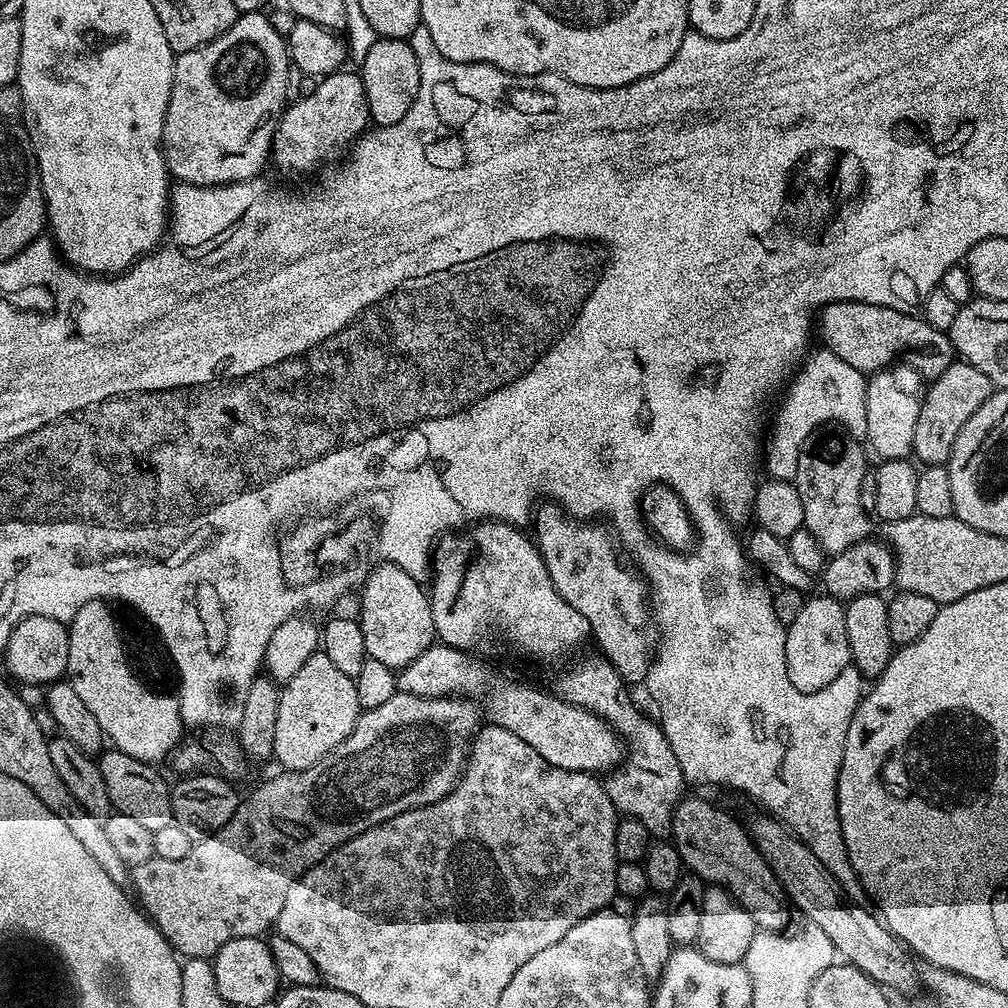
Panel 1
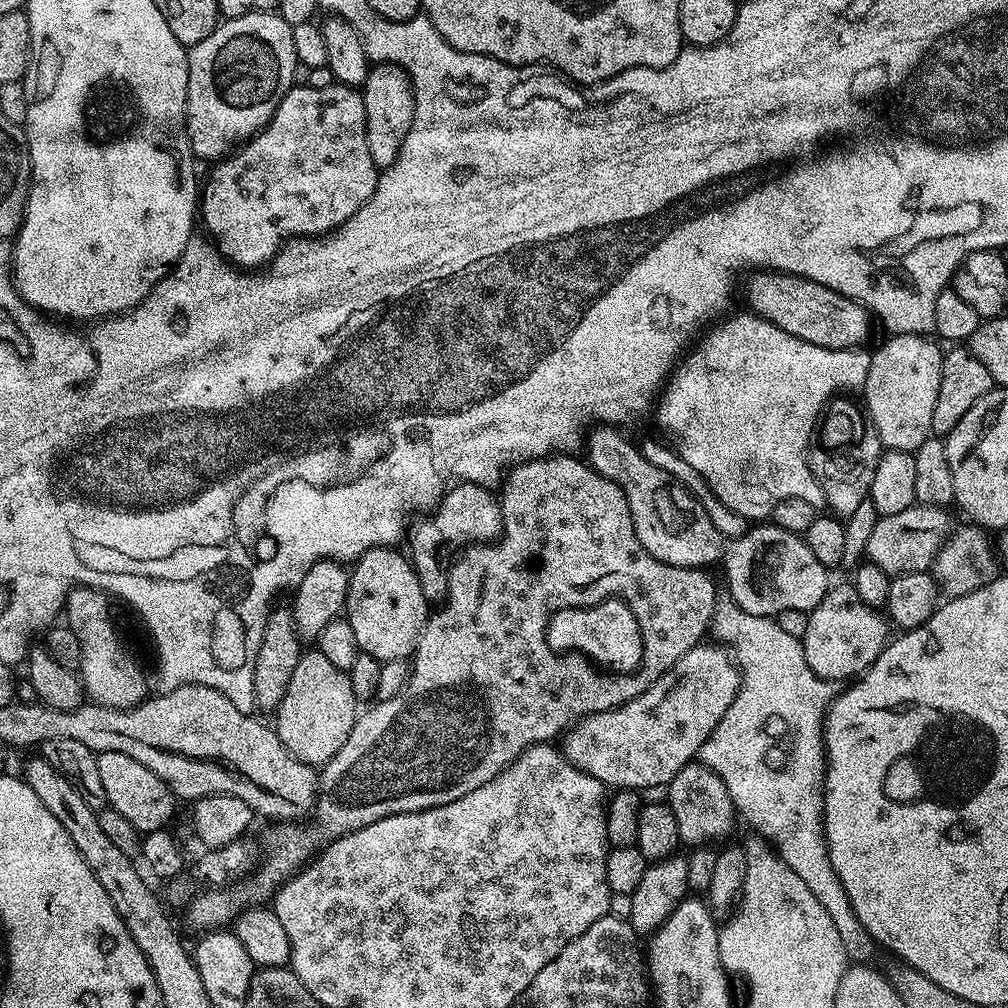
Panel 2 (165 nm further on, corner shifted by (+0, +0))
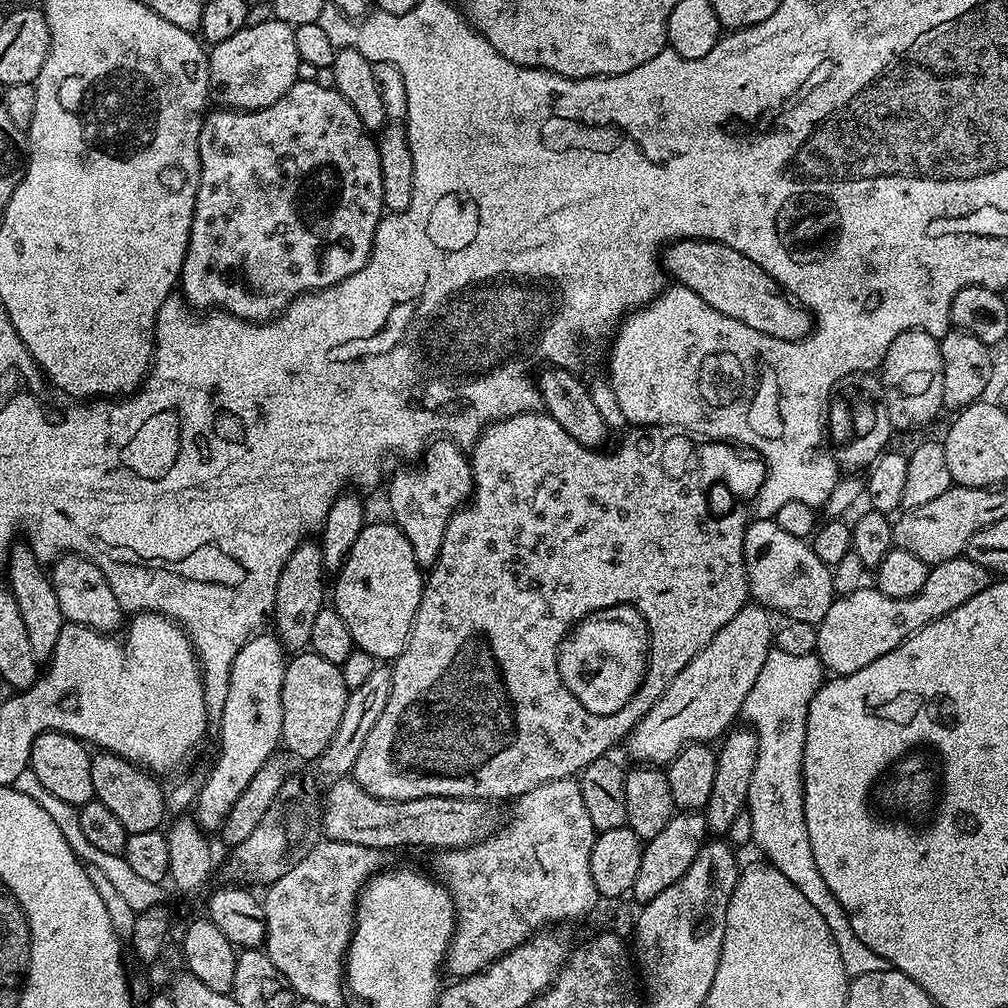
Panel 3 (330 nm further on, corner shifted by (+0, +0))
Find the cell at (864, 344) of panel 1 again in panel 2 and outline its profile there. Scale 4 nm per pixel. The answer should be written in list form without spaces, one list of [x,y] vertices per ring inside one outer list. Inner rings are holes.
[[[760,270],[753,276],[756,277],[748,284],[751,311],[786,330],[786,334],[794,334],[794,338],[802,338],[802,342],[823,348],[859,348],[867,345],[873,317],[861,301],[851,300],[830,290],[830,286],[822,286],[810,278],[791,276],[788,272]]]

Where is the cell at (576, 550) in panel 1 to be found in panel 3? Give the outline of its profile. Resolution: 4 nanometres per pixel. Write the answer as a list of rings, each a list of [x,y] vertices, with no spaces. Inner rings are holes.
[[[537,410],[535,412],[523,412],[517,416],[505,416],[504,419],[489,424],[484,429],[480,439],[471,445],[472,495],[468,503],[463,508],[459,508],[448,520],[446,534],[442,538],[442,550],[424,581],[424,589],[420,595],[420,605],[412,623],[412,632],[408,636],[408,645],[404,647],[402,654],[391,665],[392,689],[390,690],[390,702],[386,702],[386,710],[382,710],[378,722],[374,722],[374,730],[370,730],[370,734],[366,734],[366,742],[362,742],[362,751],[359,752],[358,760],[354,762],[350,773],[351,779],[355,780],[358,786],[362,786],[366,790],[366,794],[370,794],[379,800],[417,800],[418,798],[430,798],[431,796],[449,796],[450,798],[462,798],[463,800],[486,800],[489,802],[505,800],[505,802],[508,802],[517,796],[534,790],[538,786],[542,786],[546,782],[575,777],[584,771],[584,767],[590,761],[597,760],[600,756],[608,756],[611,753],[611,748],[619,740],[621,743],[627,737],[634,725],[650,710],[650,706],[654,706],[654,702],[658,702],[658,698],[662,698],[662,694],[668,689],[670,682],[674,682],[674,678],[678,678],[678,674],[682,674],[682,670],[686,670],[688,663],[707,646],[710,638],[714,638],[714,634],[718,634],[718,630],[722,630],[722,626],[726,626],[726,622],[730,622],[730,618],[734,618],[734,614],[738,614],[744,609],[745,604],[749,603],[747,568],[744,565],[743,544],[740,542],[740,531],[746,527],[746,519],[744,520],[743,514],[728,512],[725,516],[716,517],[708,509],[708,499],[710,498],[708,492],[684,492],[684,488],[680,488],[680,484],[672,484],[672,480],[668,480],[668,476],[664,476],[664,472],[660,472],[660,456],[656,456],[656,448],[652,448],[652,444],[648,444],[648,440],[636,440],[636,436],[627,435],[621,440],[621,444],[613,452],[588,448],[586,445],[575,441],[546,411]],[[627,603],[640,612],[649,630],[648,665],[645,670],[644,680],[638,686],[637,692],[626,703],[626,706],[622,707],[622,710],[618,710],[617,713],[606,717],[601,716],[601,714],[590,714],[590,711],[586,710],[586,707],[582,706],[577,698],[574,698],[574,694],[570,690],[566,690],[566,686],[562,684],[562,679],[559,677],[556,655],[559,654],[560,642],[584,617],[591,615],[593,612],[602,611],[604,608],[613,608],[618,604]]]

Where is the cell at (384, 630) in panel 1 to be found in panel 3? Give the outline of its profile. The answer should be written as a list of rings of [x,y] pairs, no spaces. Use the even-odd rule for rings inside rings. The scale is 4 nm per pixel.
[[[395,522],[388,524],[365,523],[364,528],[354,538],[354,546],[350,546],[350,554],[344,557],[344,564],[335,573],[336,585],[331,585],[330,600],[336,612],[350,629],[353,645],[366,654],[370,654],[378,662],[394,662],[408,645],[408,636],[412,632],[412,623],[420,605],[420,595],[424,589],[425,577],[414,558],[414,550],[410,550],[410,542],[406,542],[406,534]]]

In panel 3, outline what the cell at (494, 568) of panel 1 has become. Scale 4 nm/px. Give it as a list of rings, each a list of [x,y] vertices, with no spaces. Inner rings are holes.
[[[437,438],[424,449],[422,459],[413,468],[400,468],[392,476],[388,484],[388,508],[392,511],[391,519],[406,534],[406,542],[410,542],[410,550],[414,550],[414,558],[422,570],[431,569],[438,554],[442,550],[442,538],[446,534],[448,520],[459,508],[468,503],[472,495],[472,466],[465,449],[453,444],[447,438]]]

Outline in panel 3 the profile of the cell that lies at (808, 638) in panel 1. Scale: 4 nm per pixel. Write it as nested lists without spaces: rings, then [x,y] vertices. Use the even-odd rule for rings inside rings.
[[[959,555],[953,560],[931,565],[926,586],[922,586],[922,590],[910,598],[890,598],[875,586],[837,595],[826,616],[816,625],[815,655],[819,656],[821,664],[829,673],[837,676],[854,674],[862,670],[862,666],[878,662],[882,654],[890,654],[890,650],[906,642],[906,638],[922,630],[922,626],[950,614],[950,610],[974,598],[974,594],[986,590],[989,583],[987,568]]]

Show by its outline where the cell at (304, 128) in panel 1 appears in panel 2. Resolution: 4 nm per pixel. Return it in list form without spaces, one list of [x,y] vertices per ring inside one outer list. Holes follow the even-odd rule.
[[[335,82],[330,86],[322,86],[321,88],[294,86],[284,95],[282,102],[276,107],[276,112],[272,116],[271,122],[262,131],[256,133],[251,140],[247,141],[239,151],[229,155],[227,159],[217,163],[213,168],[216,169],[209,174],[208,185],[205,188],[203,185],[202,188],[202,212],[203,215],[204,212],[208,215],[208,230],[210,232],[208,234],[215,240],[221,255],[226,260],[246,270],[263,265],[265,262],[271,261],[276,252],[280,250],[282,242],[287,241],[289,238],[315,238],[321,234],[331,232],[334,228],[338,228],[342,222],[349,220],[374,194],[378,179],[378,169],[376,163],[370,158],[370,146],[366,142],[364,97],[355,87]]]

